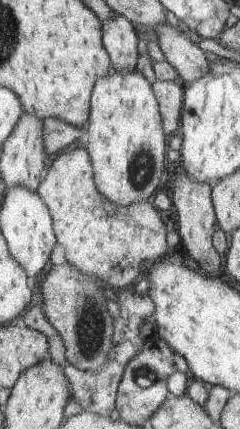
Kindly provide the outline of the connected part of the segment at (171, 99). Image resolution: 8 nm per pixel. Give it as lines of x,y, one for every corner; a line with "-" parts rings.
157,79
154,92
160,103
164,119
164,129
167,135
175,133
182,127
182,115
186,98
186,90
181,81
167,81

